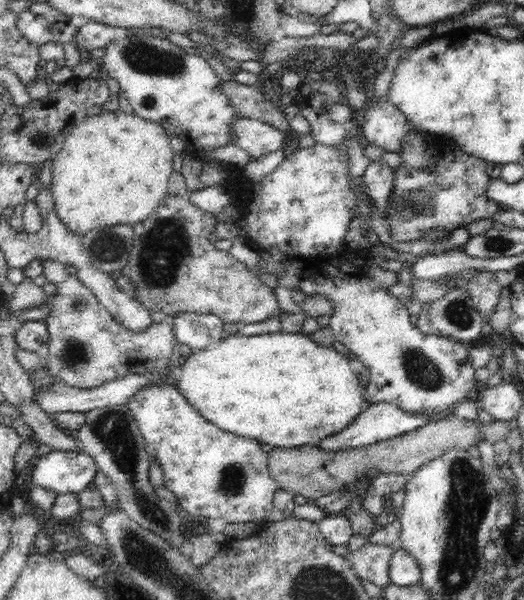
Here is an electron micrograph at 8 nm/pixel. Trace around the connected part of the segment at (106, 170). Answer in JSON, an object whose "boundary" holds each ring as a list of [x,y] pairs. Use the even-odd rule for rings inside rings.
{"boundary":[[[120,110],[86,116],[80,125],[64,142],[63,149],[56,153],[52,165],[52,191],[55,211],[62,224],[72,233],[82,236],[88,231],[120,227],[122,224],[134,224],[145,221],[159,207],[160,201],[168,195],[167,185],[173,173],[173,157],[170,138],[165,127],[142,119],[136,114],[127,114]]]}

